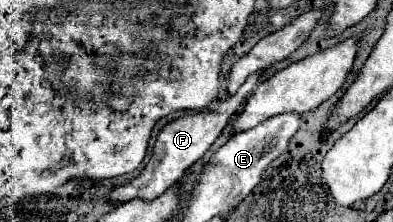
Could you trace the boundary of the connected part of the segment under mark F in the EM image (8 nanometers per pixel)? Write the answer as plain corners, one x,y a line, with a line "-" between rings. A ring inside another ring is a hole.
252,74
240,88
234,96
226,98
216,110
208,110
208,112
198,112
198,114
184,114
176,120
170,120
158,134
156,142
154,142
154,150
152,150
152,158
150,162
146,164
146,168
128,184
122,184
122,186
114,186
110,192
108,192
108,202
110,204
124,204
124,202
130,202
134,198
140,198
140,200
154,200
158,198
160,194
164,194
170,186
174,186
176,182
182,180
184,172
204,156
204,152
214,144
214,140
220,136
220,132
224,130
224,126
230,122
230,118
238,112
238,108
242,106
242,102
254,92
256,84
258,84
258,76
260,74

